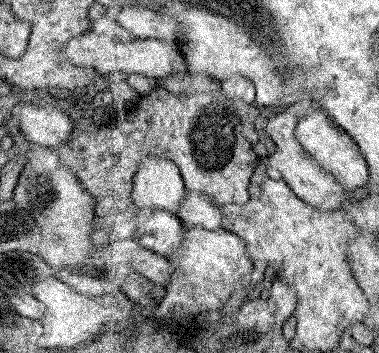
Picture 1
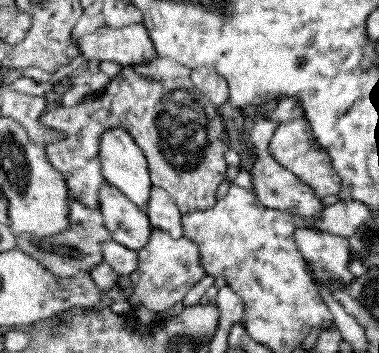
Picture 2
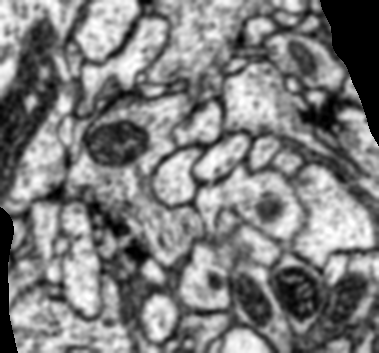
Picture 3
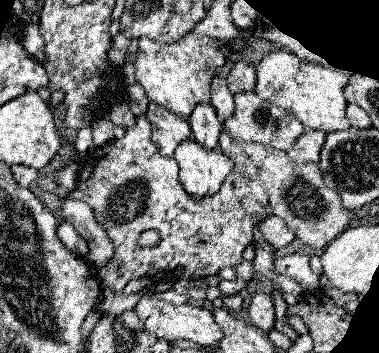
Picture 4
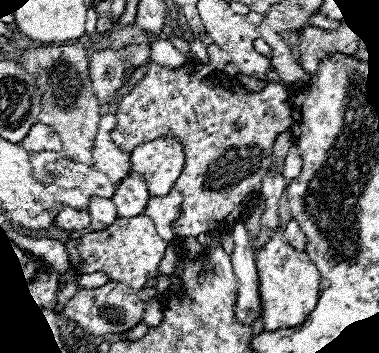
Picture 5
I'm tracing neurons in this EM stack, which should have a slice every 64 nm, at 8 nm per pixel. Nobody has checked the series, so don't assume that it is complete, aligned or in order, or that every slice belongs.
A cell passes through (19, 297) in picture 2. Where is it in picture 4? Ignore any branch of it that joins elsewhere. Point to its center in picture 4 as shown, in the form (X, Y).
(310, 91)

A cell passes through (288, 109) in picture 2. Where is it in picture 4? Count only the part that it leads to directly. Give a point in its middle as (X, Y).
(25, 174)

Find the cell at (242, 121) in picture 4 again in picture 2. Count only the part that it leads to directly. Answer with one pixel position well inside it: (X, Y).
(63, 256)

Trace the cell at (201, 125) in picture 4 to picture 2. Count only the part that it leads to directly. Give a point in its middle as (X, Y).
(130, 227)

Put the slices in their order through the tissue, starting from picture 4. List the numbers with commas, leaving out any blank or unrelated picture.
4, 5, 3, 1, 2

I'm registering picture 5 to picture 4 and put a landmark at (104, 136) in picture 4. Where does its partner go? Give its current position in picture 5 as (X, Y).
(210, 242)

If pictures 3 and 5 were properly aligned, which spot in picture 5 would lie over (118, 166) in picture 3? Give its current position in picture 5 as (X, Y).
(233, 143)

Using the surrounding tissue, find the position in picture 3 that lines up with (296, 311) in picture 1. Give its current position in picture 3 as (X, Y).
(268, 15)

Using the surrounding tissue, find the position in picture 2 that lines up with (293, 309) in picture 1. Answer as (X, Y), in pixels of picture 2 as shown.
(246, 313)

